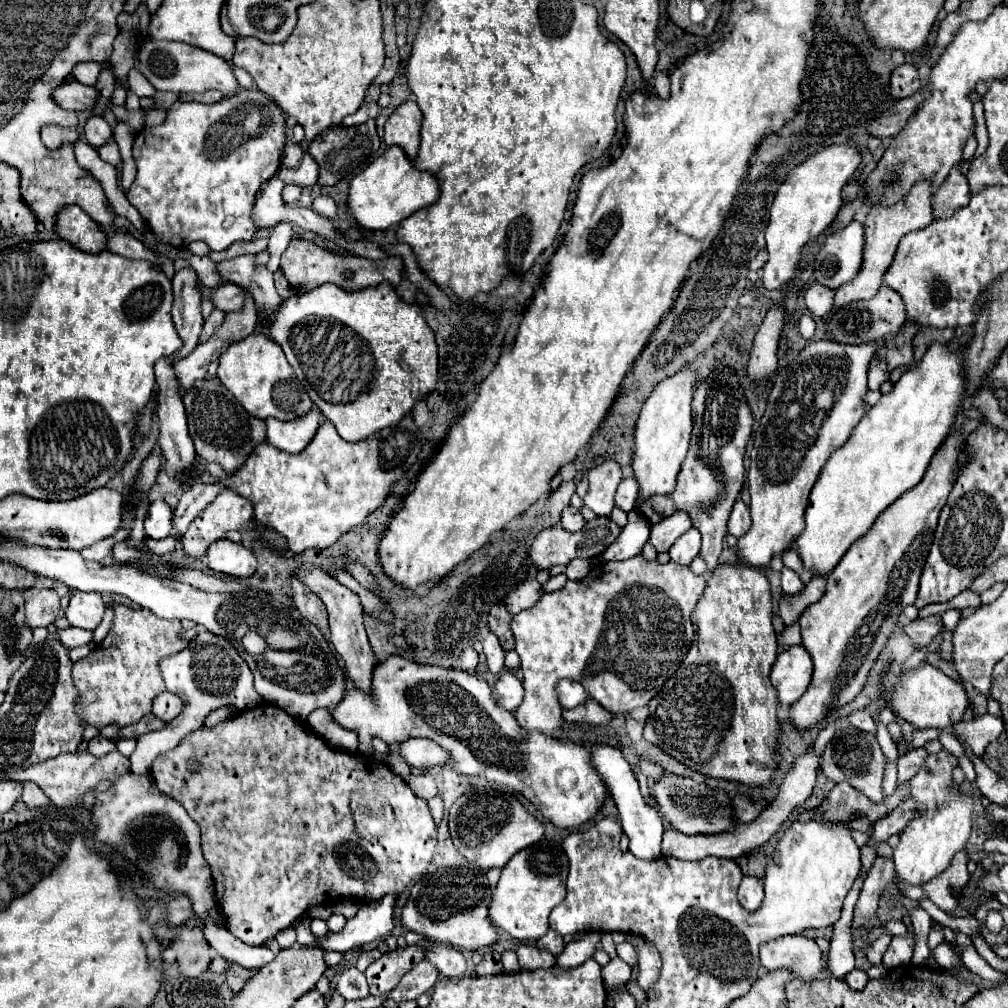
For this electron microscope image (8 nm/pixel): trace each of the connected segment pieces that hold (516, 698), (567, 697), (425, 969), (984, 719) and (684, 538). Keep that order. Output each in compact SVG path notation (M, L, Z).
M504 670L498 678L498 682L492 688L492 698L496 700L496 704L500 704L504 710L514 712L522 698L524 698L524 686L518 680L518 676L510 670Z
M560 680L560 684L556 686L556 694L558 694L562 708L576 708L578 704L582 704L588 698L584 688L572 680Z
M422 960L408 974L402 976L398 986L392 990L390 998L394 1002L416 1000L420 994L428 992L436 984L438 978L440 978L440 972L436 972L436 968L432 968L432 964L428 964L428 960Z
M984 714L984 716L978 716L978 718L972 718L972 720L964 720L964 722L958 722L954 726L954 734L956 738L966 746L970 748L978 758L984 756L984 750L986 746L998 738L998 734L1004 730L1004 722L1002 718L994 718L990 714Z
M690 528L684 532L670 548L670 558L676 564L690 564L700 552L700 532L696 528Z

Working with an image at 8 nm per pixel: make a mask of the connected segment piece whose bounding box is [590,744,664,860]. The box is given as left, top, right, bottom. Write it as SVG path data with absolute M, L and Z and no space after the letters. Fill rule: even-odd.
M608 744L592 746L590 748L590 760L594 762L592 768L596 768L596 772L600 772L600 778L604 780L608 794L614 798L614 802L618 806L618 814L622 820L624 834L630 838L630 852L640 860L660 858L660 840L664 834L662 816L656 812L656 808L650 808L646 804L646 800L642 798L640 788L638 788L638 780L634 778L634 772L632 772L630 764L624 760L620 748L608 746Z

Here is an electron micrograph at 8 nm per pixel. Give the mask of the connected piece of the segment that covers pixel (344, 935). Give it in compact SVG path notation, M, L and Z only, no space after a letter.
M382 896L380 900L372 900L372 904L362 904L358 914L350 918L342 932L330 932L320 948L348 952L352 948L372 944L378 938L388 936L394 930L394 904L398 896Z

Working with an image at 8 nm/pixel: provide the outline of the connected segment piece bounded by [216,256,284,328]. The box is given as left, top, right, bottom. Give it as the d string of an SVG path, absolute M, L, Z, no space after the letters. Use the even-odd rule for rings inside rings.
M238 256L232 260L222 260L216 264L216 270L224 282L232 282L236 286L242 286L244 290L250 290L256 300L258 310L258 328L266 328L272 320L272 316L278 312L284 298L278 296L274 288L272 274L266 266L256 268L254 256Z

